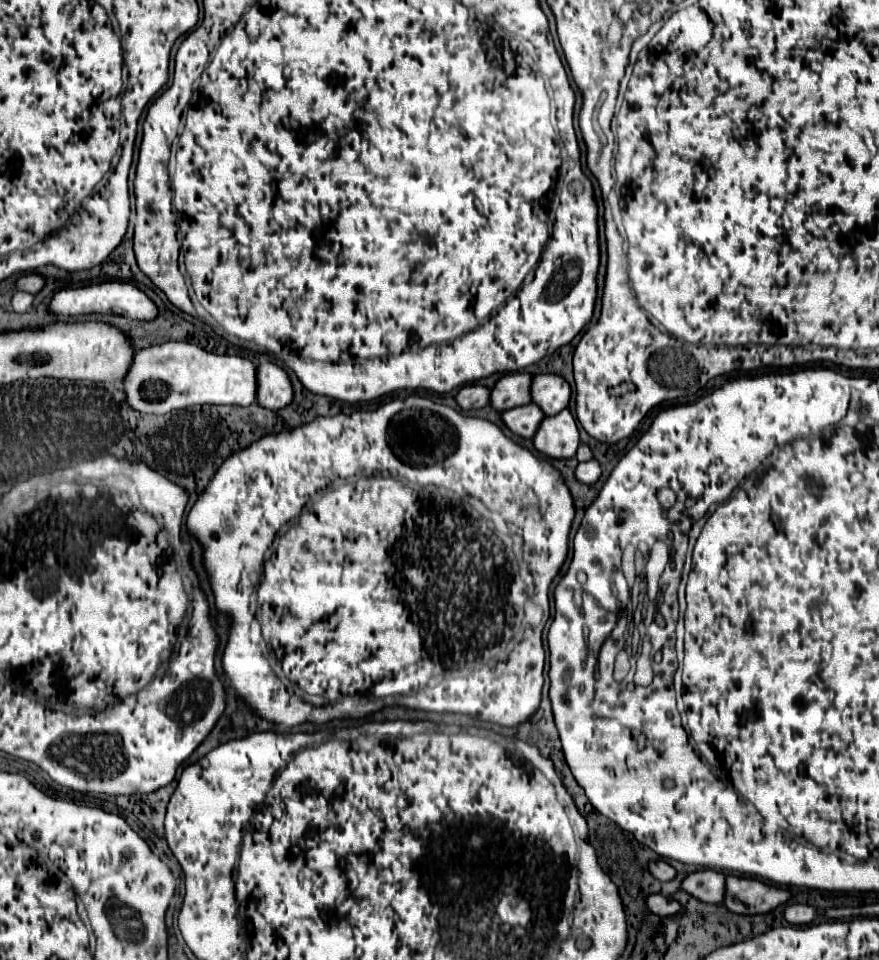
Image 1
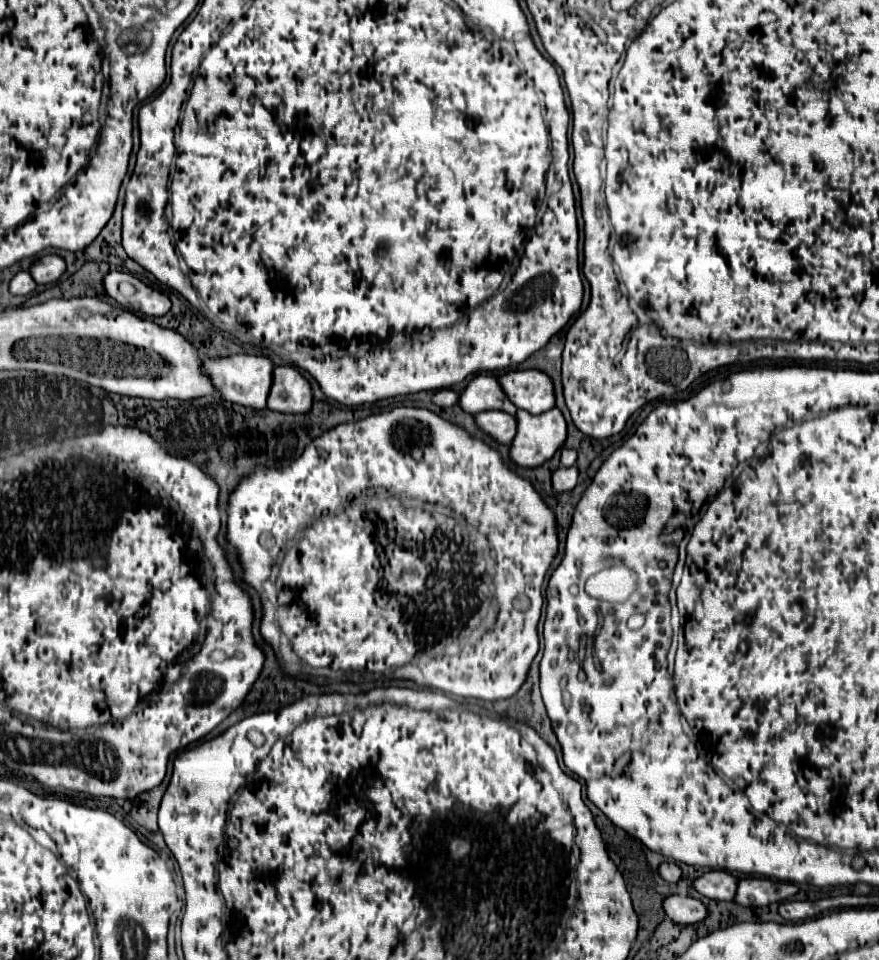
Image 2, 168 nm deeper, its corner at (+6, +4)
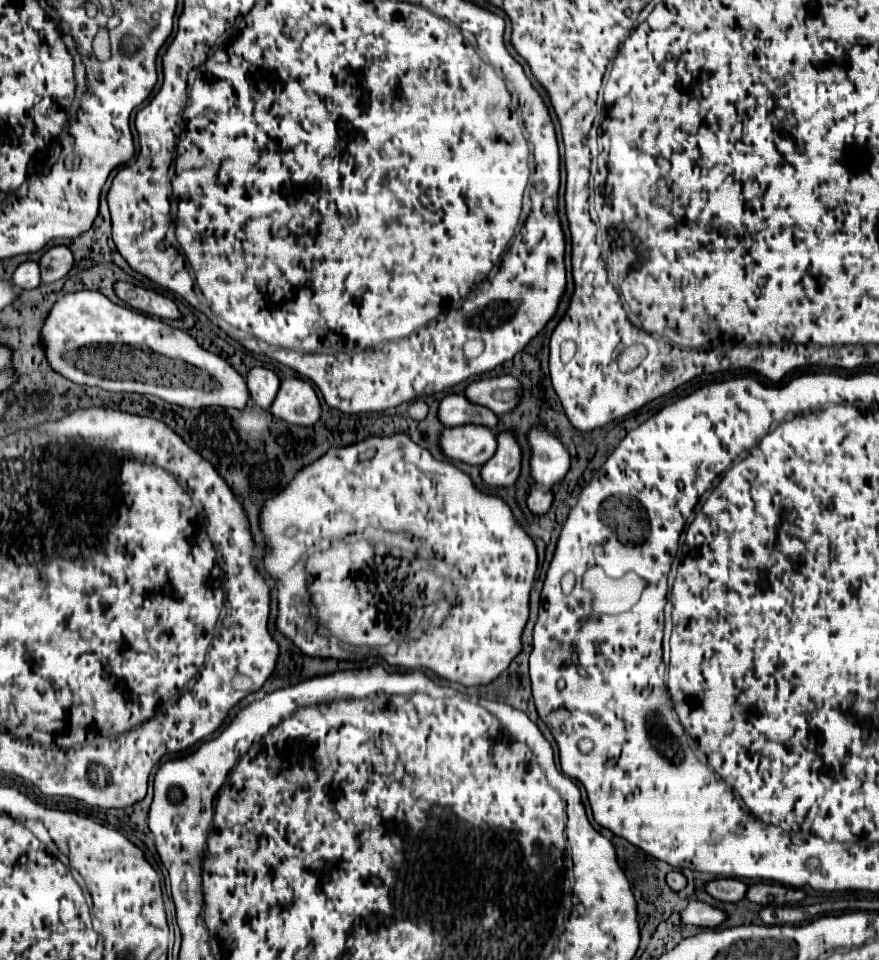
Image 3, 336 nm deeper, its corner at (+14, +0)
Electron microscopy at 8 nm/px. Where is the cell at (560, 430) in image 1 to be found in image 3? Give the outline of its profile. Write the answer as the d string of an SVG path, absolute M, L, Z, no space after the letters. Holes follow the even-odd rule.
M507 432L497 438L497 452L481 466L481 478L489 488L509 488L519 478L521 448Z

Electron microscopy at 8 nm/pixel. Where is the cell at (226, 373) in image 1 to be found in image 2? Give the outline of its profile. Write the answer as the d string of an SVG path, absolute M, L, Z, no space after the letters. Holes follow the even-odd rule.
M235 354L235 356L219 356L219 358L205 358L201 362L201 372L211 378L213 390L229 402L243 404L249 408L265 408L265 400L269 394L273 364L265 356L249 356L249 354Z

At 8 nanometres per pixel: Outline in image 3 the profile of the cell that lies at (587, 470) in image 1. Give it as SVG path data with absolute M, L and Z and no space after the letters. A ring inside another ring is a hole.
M535 488L529 492L527 496L527 508L541 516L541 514L547 514L549 508L551 508L551 502L553 502L553 494L549 490L541 490L541 488Z

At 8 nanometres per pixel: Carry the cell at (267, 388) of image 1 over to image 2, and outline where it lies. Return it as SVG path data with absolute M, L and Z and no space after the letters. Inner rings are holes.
M275 366L267 408L283 414L301 414L311 408L311 386L293 366Z

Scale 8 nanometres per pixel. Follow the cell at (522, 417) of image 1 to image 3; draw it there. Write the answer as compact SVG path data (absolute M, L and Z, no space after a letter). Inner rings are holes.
M457 426L443 428L439 434L439 448L449 460L471 466L485 464L497 450L497 440L485 426Z

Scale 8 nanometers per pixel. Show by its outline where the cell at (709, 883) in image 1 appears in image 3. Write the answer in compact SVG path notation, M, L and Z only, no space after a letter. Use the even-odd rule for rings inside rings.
M715 878L705 886L705 890L721 902L739 902L745 898L747 884L737 878Z

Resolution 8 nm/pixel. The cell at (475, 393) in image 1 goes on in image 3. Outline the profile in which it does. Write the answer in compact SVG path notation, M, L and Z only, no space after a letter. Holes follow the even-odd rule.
M417 400L417 402L409 404L407 414L409 414L409 418L413 418L413 420L423 420L423 418L427 416L427 404L421 402L421 400Z

